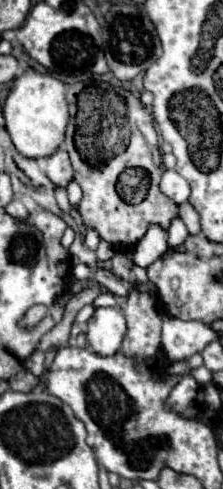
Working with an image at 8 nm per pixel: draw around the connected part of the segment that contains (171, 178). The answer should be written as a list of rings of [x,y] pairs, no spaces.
[[[164,170],[162,174],[162,182],[160,182],[160,190],[174,200],[176,204],[182,204],[188,200],[190,196],[190,186],[188,182],[176,172],[176,170]]]

